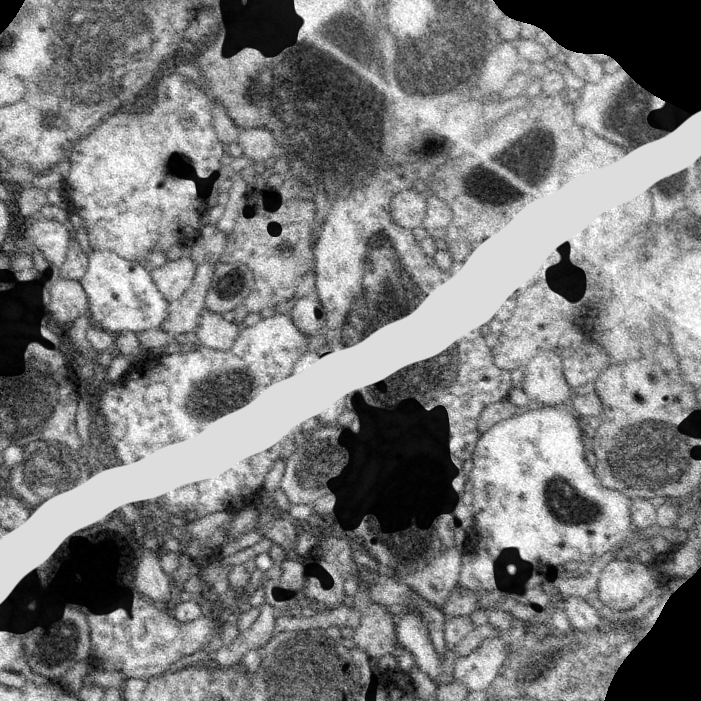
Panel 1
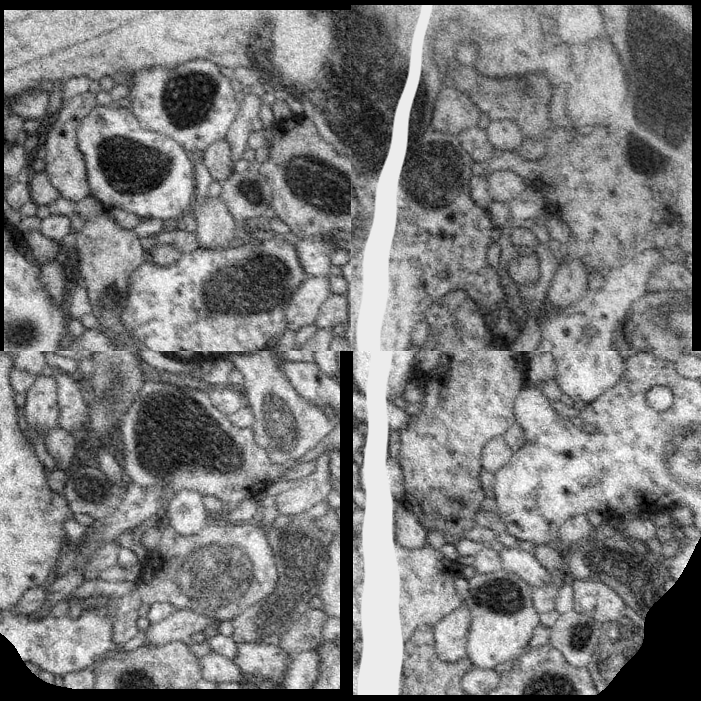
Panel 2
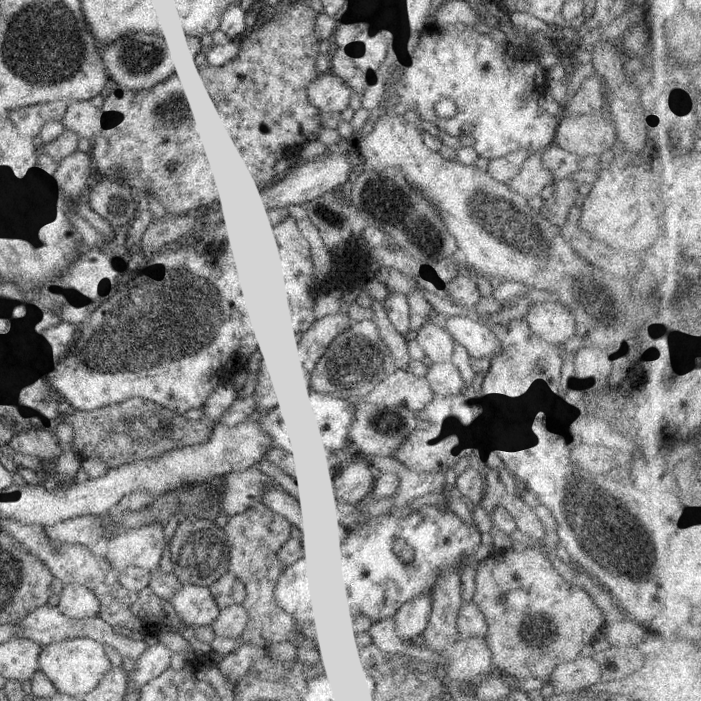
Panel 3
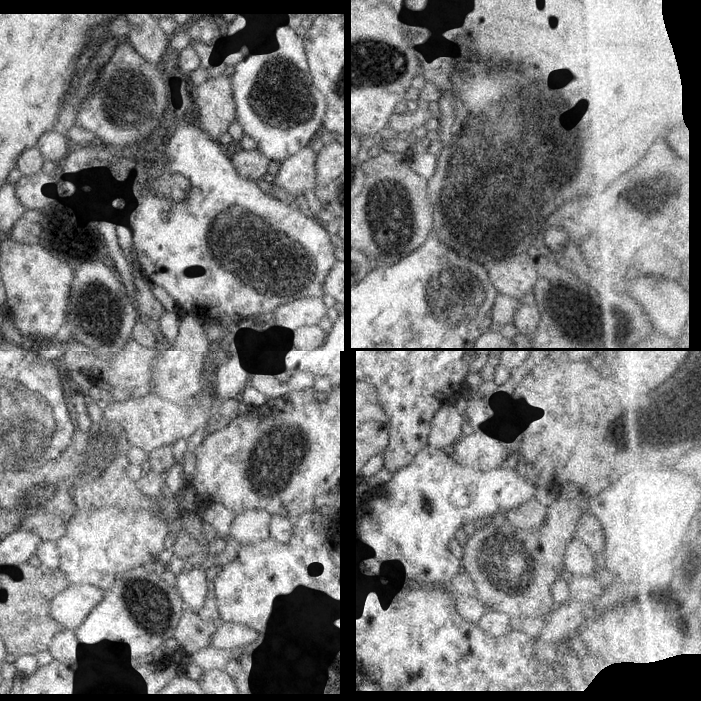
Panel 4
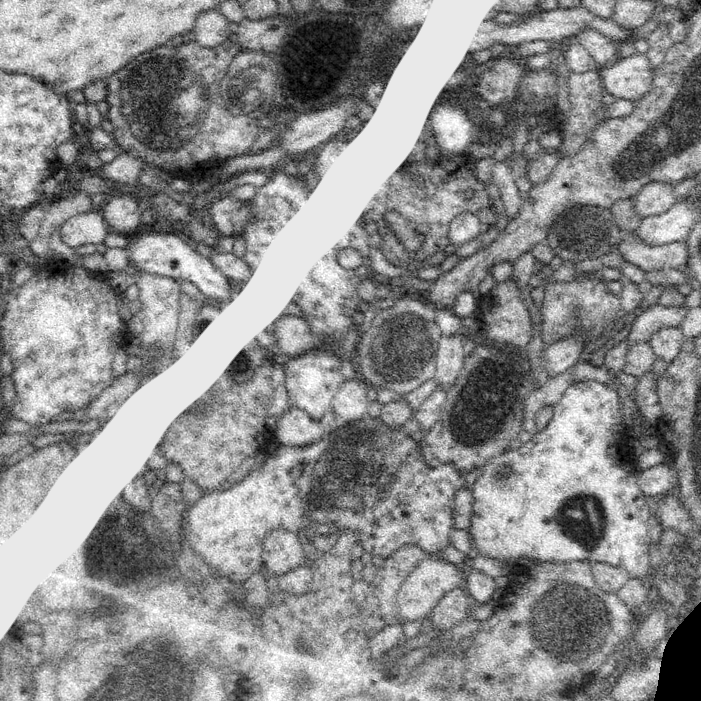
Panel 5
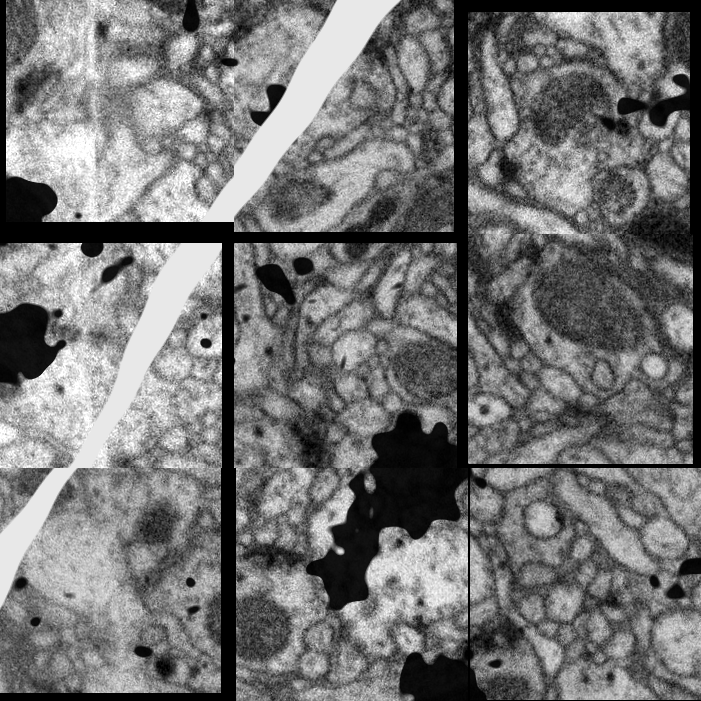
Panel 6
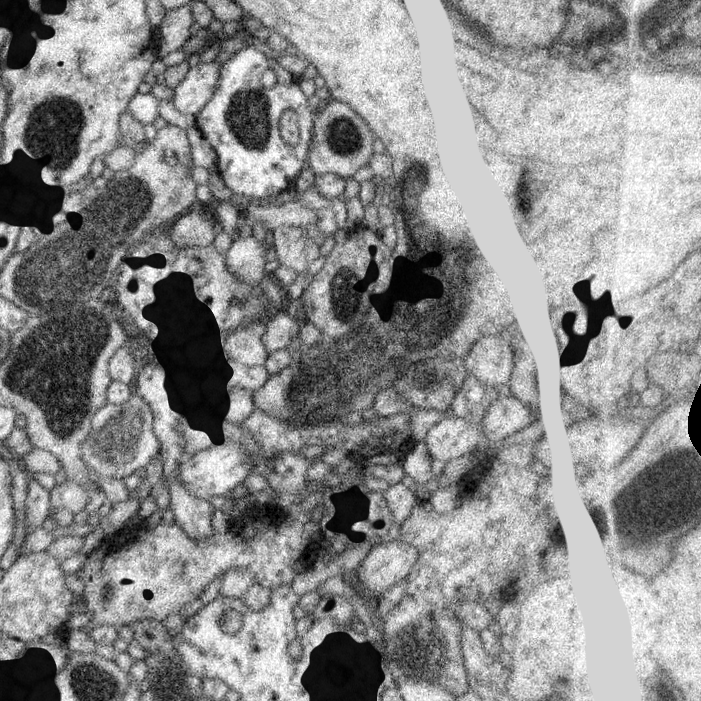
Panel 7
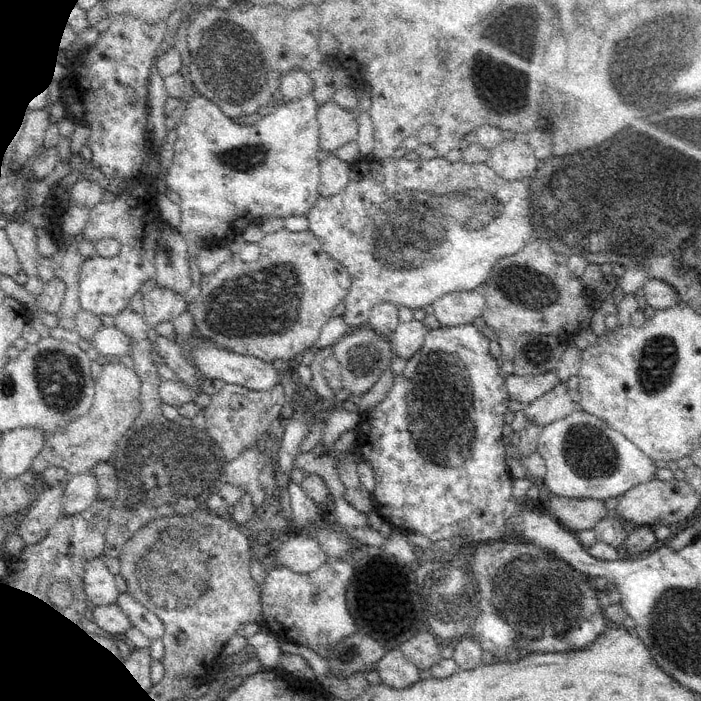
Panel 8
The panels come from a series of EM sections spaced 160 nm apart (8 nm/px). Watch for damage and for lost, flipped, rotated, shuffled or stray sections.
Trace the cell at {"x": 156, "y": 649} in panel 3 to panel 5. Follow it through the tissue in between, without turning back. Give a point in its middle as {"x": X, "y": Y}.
{"x": 652, "y": 320}

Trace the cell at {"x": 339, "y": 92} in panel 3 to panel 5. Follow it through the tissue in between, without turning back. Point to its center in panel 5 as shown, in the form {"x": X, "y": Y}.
{"x": 122, "y": 214}

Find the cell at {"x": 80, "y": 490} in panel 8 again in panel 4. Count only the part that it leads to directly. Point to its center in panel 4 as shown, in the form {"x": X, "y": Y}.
{"x": 15, "y": 550}

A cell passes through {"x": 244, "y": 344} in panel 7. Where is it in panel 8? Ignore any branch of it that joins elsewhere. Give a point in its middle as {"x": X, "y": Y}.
{"x": 406, "y": 339}

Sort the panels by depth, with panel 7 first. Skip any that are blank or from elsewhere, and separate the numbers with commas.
7, 2, 4, 8, 1, 5, 6, 3

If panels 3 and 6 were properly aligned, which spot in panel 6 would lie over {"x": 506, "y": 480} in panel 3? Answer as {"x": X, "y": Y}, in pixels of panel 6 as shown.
{"x": 287, "y": 481}

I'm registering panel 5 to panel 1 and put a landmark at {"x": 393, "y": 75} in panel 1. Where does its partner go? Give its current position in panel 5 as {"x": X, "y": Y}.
{"x": 152, "y": 622}

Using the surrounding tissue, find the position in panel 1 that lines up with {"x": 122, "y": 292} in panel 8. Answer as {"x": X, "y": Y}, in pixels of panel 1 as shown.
{"x": 482, "y": 644}

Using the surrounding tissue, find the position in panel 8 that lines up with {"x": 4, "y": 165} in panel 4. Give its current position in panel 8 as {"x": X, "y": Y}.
{"x": 424, "y": 684}

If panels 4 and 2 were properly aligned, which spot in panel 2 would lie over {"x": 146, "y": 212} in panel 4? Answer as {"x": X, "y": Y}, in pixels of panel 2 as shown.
{"x": 149, "y": 345}

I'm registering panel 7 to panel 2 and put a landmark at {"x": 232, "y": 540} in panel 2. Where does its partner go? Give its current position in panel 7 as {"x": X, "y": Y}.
{"x": 17, "y": 467}

